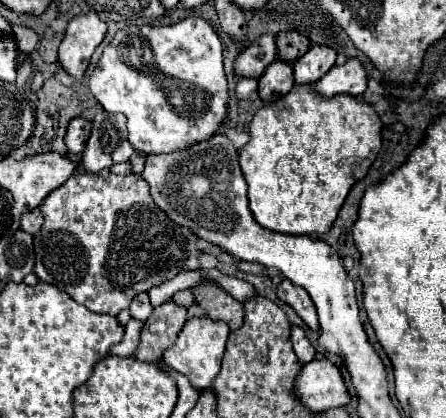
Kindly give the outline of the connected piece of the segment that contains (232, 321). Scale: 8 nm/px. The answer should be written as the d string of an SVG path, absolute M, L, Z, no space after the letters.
M201 281L195 287L195 303L199 303L211 319L225 321L231 331L239 329L239 325L243 323L241 303L209 281Z

